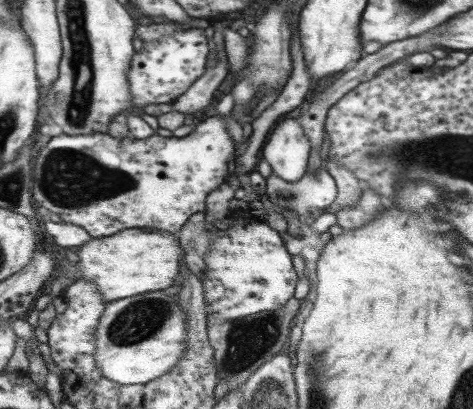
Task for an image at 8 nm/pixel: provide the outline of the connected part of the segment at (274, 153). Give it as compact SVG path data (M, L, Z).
M296 118L281 121L261 149L262 157L269 162L272 172L286 182L298 182L308 172L310 138L304 134Z

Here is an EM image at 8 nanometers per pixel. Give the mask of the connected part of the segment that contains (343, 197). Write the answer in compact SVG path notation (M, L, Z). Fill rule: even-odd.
M328 159L326 165L337 186L337 197L326 211L336 214L340 210L354 207L360 201L363 192L360 180L338 160Z

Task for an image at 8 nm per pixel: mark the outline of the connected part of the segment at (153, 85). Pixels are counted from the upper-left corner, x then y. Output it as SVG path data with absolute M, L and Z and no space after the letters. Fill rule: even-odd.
M190 27L190 30L182 31L180 34L144 41L140 53L136 53L129 72L131 92L135 96L133 101L136 106L172 104L205 73L209 52L208 38L203 30L196 27Z

